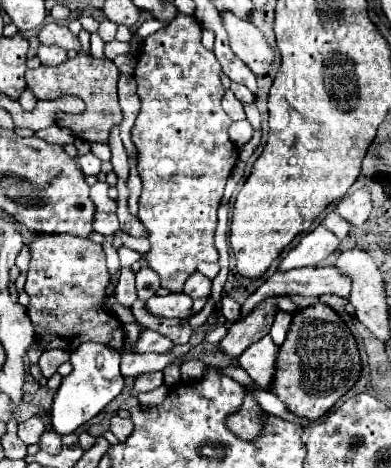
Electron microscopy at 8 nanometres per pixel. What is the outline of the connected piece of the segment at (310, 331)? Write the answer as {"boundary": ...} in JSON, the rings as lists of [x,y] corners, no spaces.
{"boundary":[[[316,303],[294,313],[288,337],[278,353],[276,375],[270,387],[298,417],[320,419],[360,379],[362,363],[354,335],[342,317],[328,305]]]}

